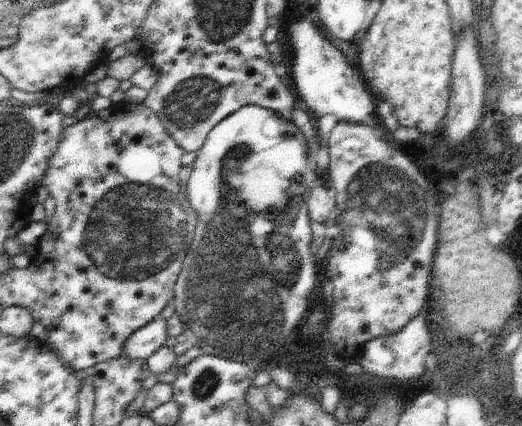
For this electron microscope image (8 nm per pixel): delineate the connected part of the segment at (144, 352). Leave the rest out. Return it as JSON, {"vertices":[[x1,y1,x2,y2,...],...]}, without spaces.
{"vertices":[[154,319,150,323,146,323,144,327,140,327,138,331,134,331,122,345,120,345,120,357,126,359,148,359,154,351,158,351,160,345,164,345,166,339,166,321,162,319]]}

